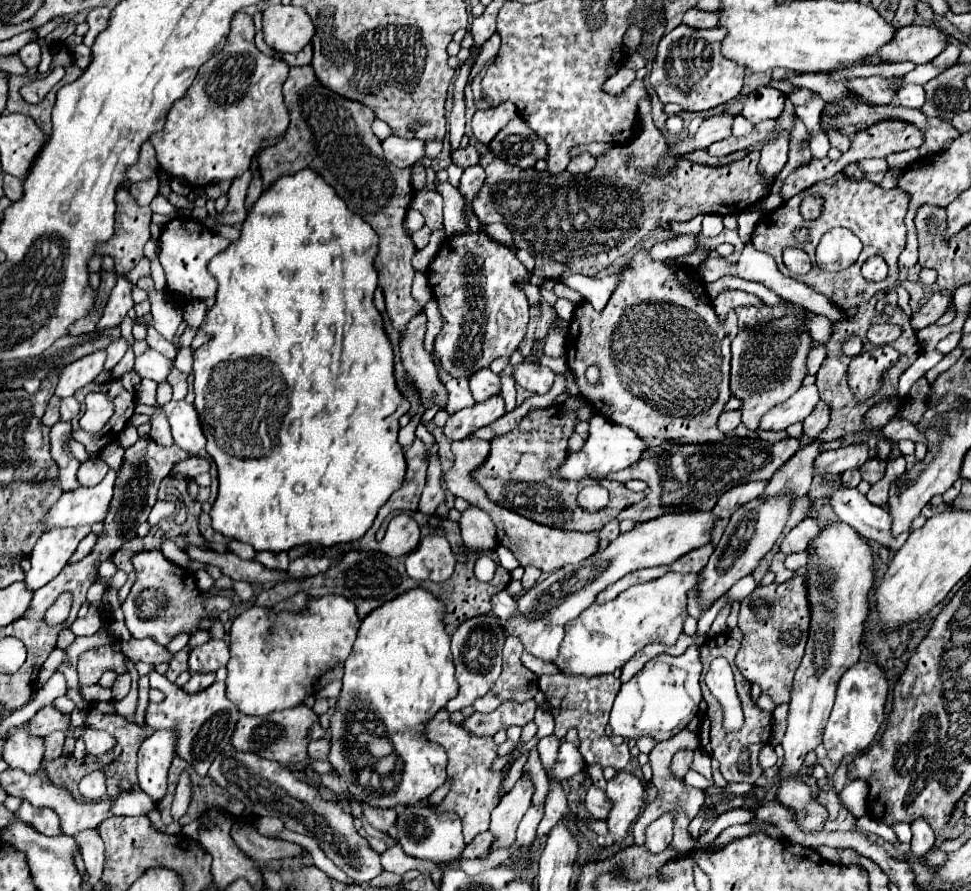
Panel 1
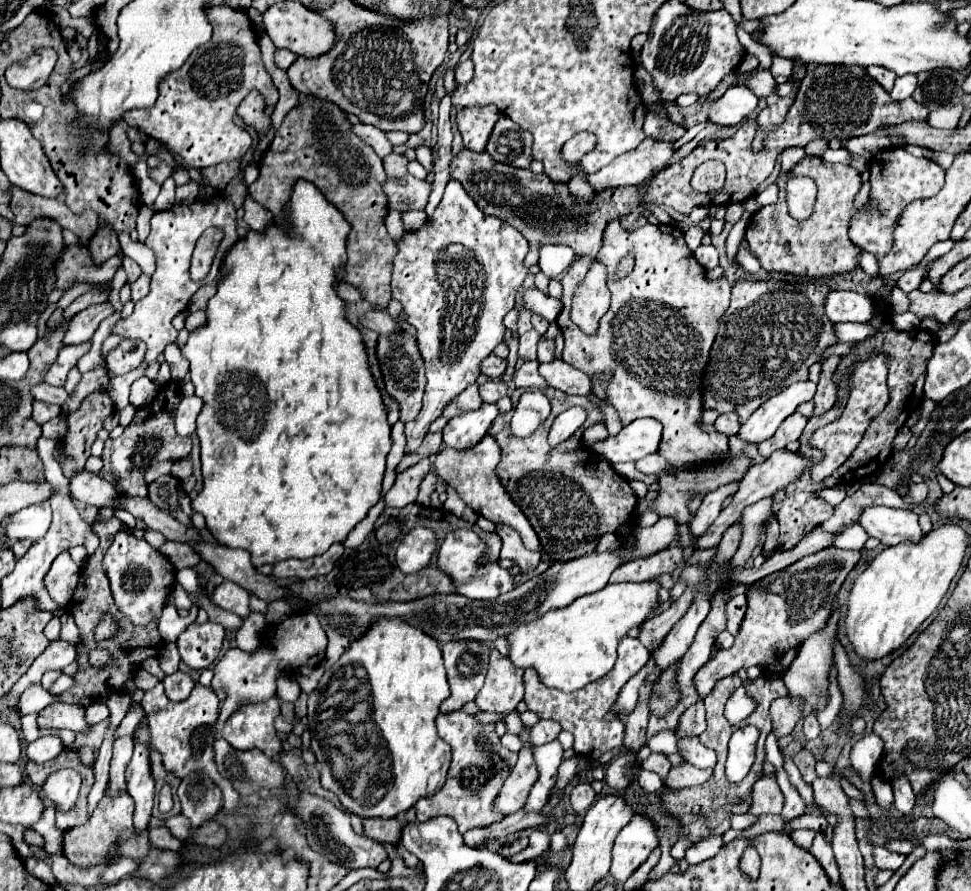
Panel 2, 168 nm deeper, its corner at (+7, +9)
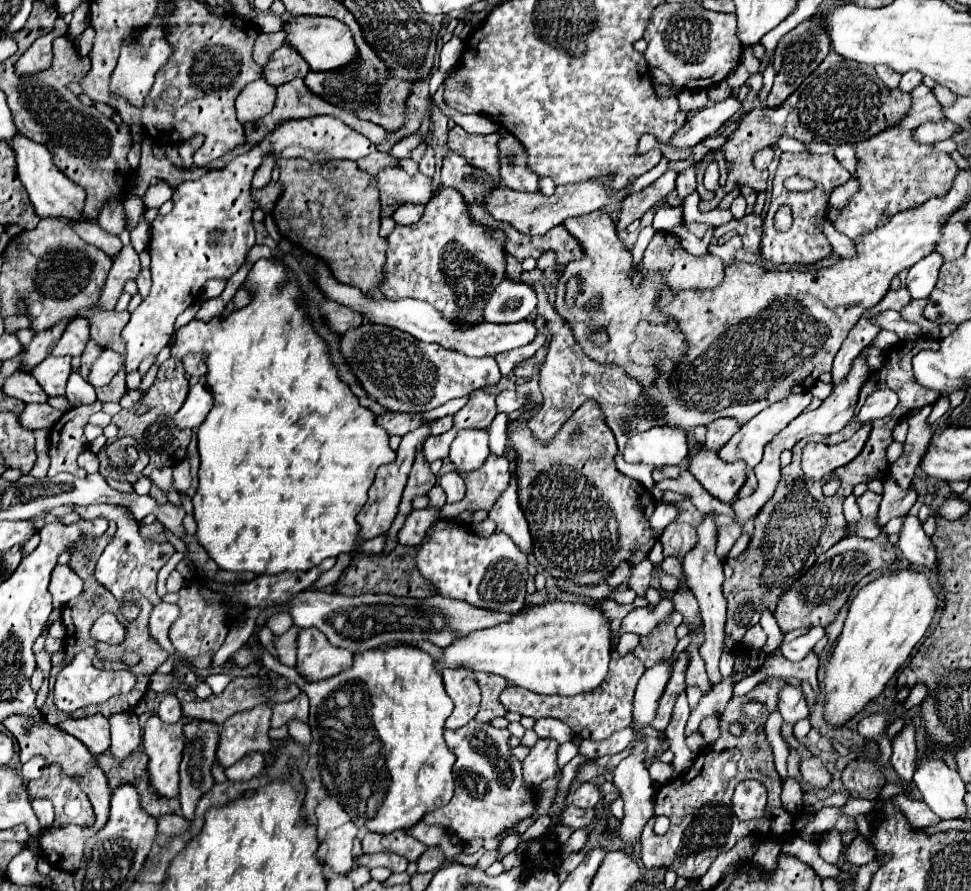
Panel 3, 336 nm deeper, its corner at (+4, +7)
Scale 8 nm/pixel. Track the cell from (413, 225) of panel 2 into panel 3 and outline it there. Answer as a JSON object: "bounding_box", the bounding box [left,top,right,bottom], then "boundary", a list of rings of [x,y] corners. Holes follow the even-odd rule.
{"bounding_box":[392,204,424,224],"boundary":[[[404,204],[400,206],[394,214],[392,214],[392,220],[396,224],[414,224],[420,220],[424,212],[424,206],[418,206],[418,204]]]}

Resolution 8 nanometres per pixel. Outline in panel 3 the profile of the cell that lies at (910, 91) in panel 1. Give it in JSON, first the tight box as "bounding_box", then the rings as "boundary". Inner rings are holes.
{"bounding_box":[900,70,922,92],"boundary":[[[908,70],[908,72],[902,76],[902,80],[900,80],[900,90],[910,92],[912,86],[918,86],[920,82],[922,82],[922,74],[920,74],[918,70]]]}

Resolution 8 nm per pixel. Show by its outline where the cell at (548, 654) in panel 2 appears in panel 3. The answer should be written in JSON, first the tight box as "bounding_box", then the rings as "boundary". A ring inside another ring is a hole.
{"bounding_box":[434,600,610,696],"boundary":[[[548,600],[540,606],[532,606],[516,614],[512,620],[502,622],[492,628],[470,632],[468,636],[454,638],[450,646],[444,648],[442,658],[434,660],[438,672],[444,668],[468,668],[474,672],[486,672],[506,678],[510,684],[526,688],[536,694],[558,694],[558,696],[576,696],[600,686],[608,674],[610,662],[610,626],[608,618],[590,604],[580,602],[560,602]]]}

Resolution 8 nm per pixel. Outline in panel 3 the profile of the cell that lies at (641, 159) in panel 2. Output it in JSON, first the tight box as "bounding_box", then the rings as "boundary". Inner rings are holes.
{"bounding_box":[482,178,628,236],"boundary":[[[600,178],[600,182],[580,182],[576,186],[558,186],[556,194],[550,198],[544,194],[516,194],[508,188],[498,188],[498,190],[492,190],[492,194],[486,194],[482,198],[482,202],[486,206],[486,212],[494,220],[514,226],[520,234],[542,236],[548,230],[552,230],[554,226],[562,224],[566,218],[584,216],[584,214],[590,214],[590,212],[606,208],[606,206],[616,206],[628,192],[628,190],[624,190],[624,194],[616,194],[616,198],[608,198],[608,194],[604,194],[604,190],[600,190],[600,186],[604,186],[604,178]]]}

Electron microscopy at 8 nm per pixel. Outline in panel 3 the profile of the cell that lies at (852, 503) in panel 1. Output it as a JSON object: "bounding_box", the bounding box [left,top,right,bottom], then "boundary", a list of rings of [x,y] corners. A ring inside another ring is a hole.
{"bounding_box":[898,516,938,570],"boundary":[[[906,516],[904,528],[900,532],[900,542],[898,542],[900,552],[910,564],[916,564],[926,570],[936,570],[938,568],[938,556],[932,540],[924,534],[922,524],[918,522],[916,516]]]}

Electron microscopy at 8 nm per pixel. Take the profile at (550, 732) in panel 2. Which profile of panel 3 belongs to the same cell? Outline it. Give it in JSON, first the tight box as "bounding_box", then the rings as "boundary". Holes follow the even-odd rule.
{"bounding_box":[532,718,572,744],"boundary":[[[556,718],[536,720],[532,730],[538,734],[538,738],[554,738],[560,744],[568,742],[568,738],[572,738],[572,730],[568,730],[568,726],[564,722],[560,722],[560,720],[556,720]]]}

